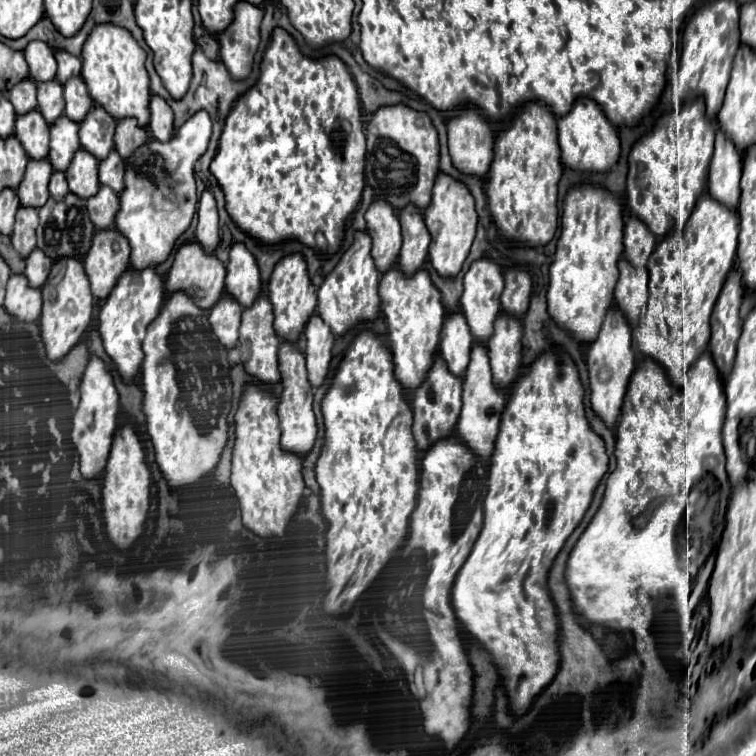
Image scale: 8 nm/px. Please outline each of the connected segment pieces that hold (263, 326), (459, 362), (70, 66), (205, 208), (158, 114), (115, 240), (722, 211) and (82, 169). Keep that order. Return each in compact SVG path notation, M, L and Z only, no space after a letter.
M260 292L256 302L242 312L240 358L242 358L248 374L252 374L252 376L256 376L256 378L260 378L262 382L268 382L268 384L274 384L274 382L280 380L280 372L278 372L278 346L280 346L280 338L278 338L276 330L272 328L272 322L274 322L272 304L268 300L268 294Z
M460 310L448 312L444 326L442 326L442 340L440 340L440 354L446 360L452 374L462 376L470 362L474 336L468 328L468 322Z
M56 50L56 62L58 62L58 72L56 72L56 80L60 84L64 84L68 78L72 76L80 76L80 68L82 68L82 62L78 56L66 52L66 50Z
M206 188L200 198L200 208L198 208L198 228L196 228L196 240L204 246L204 250L214 252L218 246L218 210L216 210L216 200L214 194Z
M154 94L150 98L150 124L148 130L154 138L170 138L174 132L174 116L170 106L166 104L164 98Z
M116 228L98 230L84 258L84 270L90 278L92 294L98 300L104 300L118 282L120 274L128 270L128 266L130 266L128 240Z
M702 194L684 228L672 228L672 232L656 244L648 260L650 296L634 328L634 342L644 356L654 358L666 368L674 384L680 384L682 374L708 346L710 314L726 274L734 266L736 246L738 214L710 194Z
M84 148L76 150L72 156L70 166L66 168L66 178L70 192L78 194L80 198L90 198L98 192L98 160Z

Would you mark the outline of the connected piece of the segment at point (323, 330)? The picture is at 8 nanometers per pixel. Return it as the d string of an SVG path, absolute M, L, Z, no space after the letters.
M312 314L306 324L306 366L308 378L314 386L320 386L328 374L328 364L332 358L334 334L330 326L318 316Z

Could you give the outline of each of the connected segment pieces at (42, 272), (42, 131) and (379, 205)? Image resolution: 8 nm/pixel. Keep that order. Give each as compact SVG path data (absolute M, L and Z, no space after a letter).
M34 248L28 256L26 256L26 278L30 280L32 286L40 288L46 278L48 278L48 272L50 272L50 266L52 266L52 260L46 258L46 254L42 254L42 250Z
M30 110L16 118L16 136L24 146L30 158L46 158L48 156L48 122L42 118L38 110Z
M376 198L366 210L368 234L372 238L372 258L380 272L396 264L402 246L400 220L396 210L382 198Z

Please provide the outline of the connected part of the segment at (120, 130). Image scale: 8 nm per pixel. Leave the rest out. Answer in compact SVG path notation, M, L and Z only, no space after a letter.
M134 118L118 120L114 144L122 158L126 158L126 154L130 154L130 150L134 150L134 146L138 146L138 142L146 142L146 138L148 138L148 130L144 130Z

